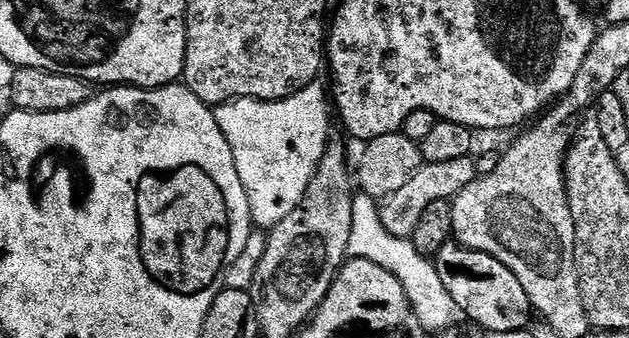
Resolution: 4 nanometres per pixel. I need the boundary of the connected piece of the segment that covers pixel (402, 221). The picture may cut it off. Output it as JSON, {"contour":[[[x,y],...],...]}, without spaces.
{"contour":[[[469,155],[455,157],[455,161],[425,163],[410,177],[407,185],[403,185],[403,189],[395,189],[395,193],[380,200],[379,210],[383,228],[397,238],[410,238],[417,231],[419,217],[423,217],[423,213],[427,213],[431,205],[452,201],[458,193],[467,189],[467,185],[477,182],[478,178],[477,163]]]}

